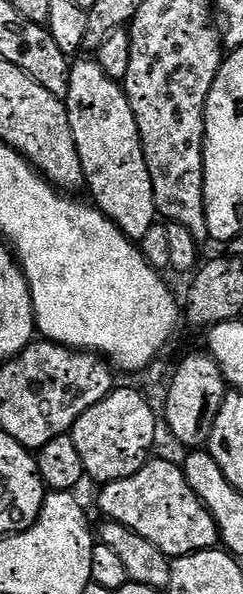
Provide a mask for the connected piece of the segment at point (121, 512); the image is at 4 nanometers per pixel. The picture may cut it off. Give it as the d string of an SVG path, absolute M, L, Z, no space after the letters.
M148 460L133 475L108 481L100 488L99 509L104 518L141 535L141 539L149 539L153 547L172 559L216 548L220 544L217 523L189 487L182 468L176 462L155 460Z

